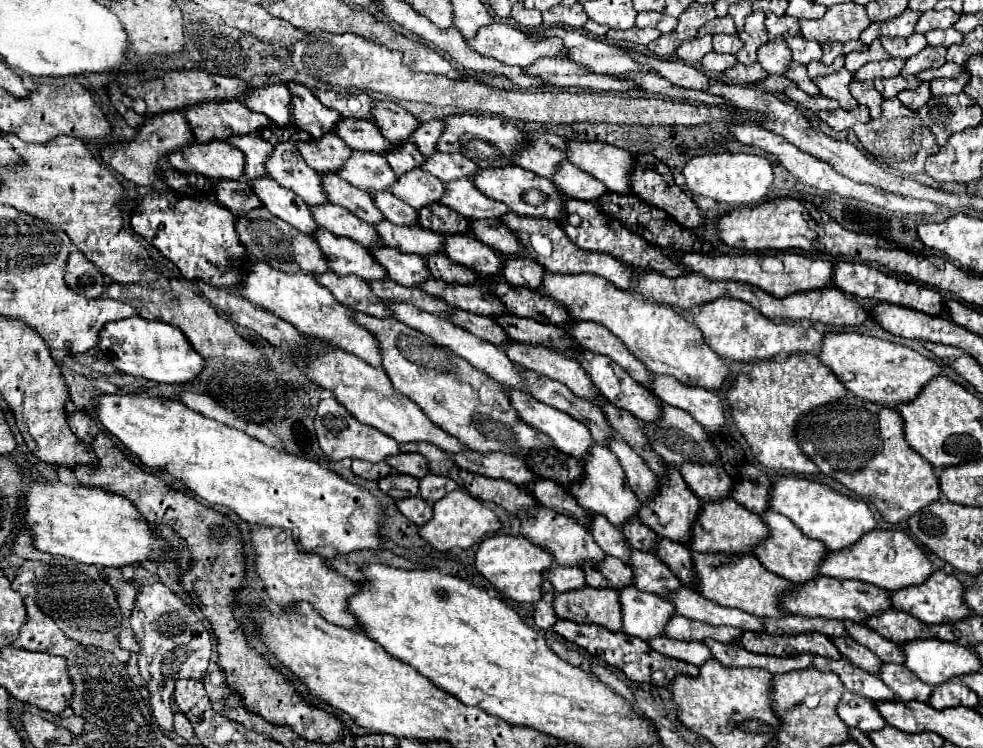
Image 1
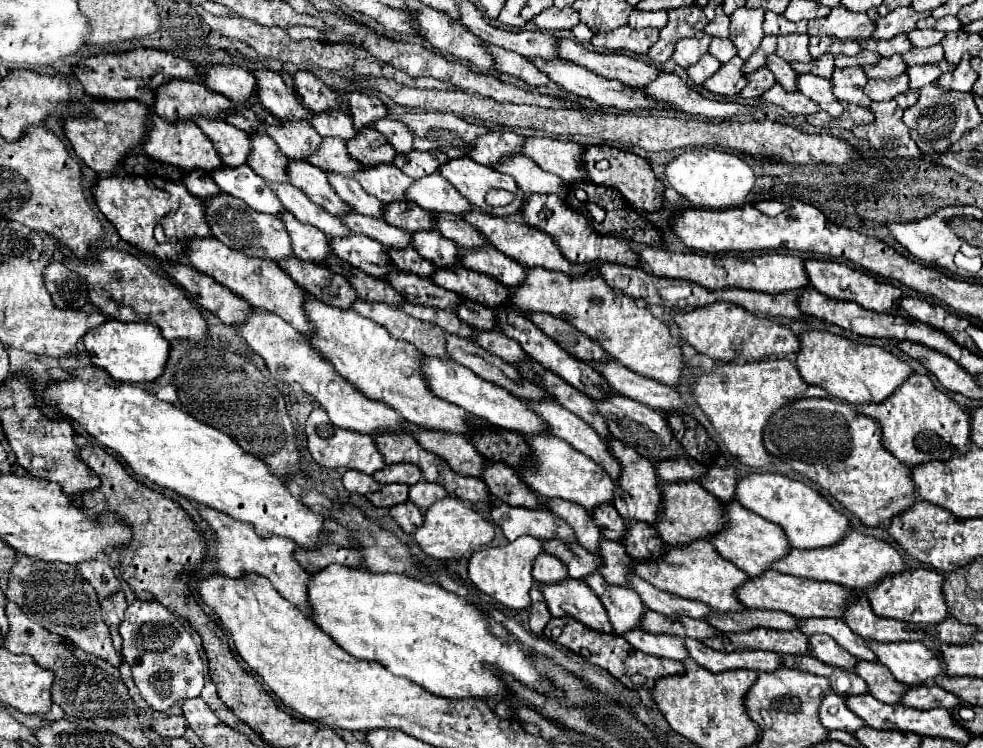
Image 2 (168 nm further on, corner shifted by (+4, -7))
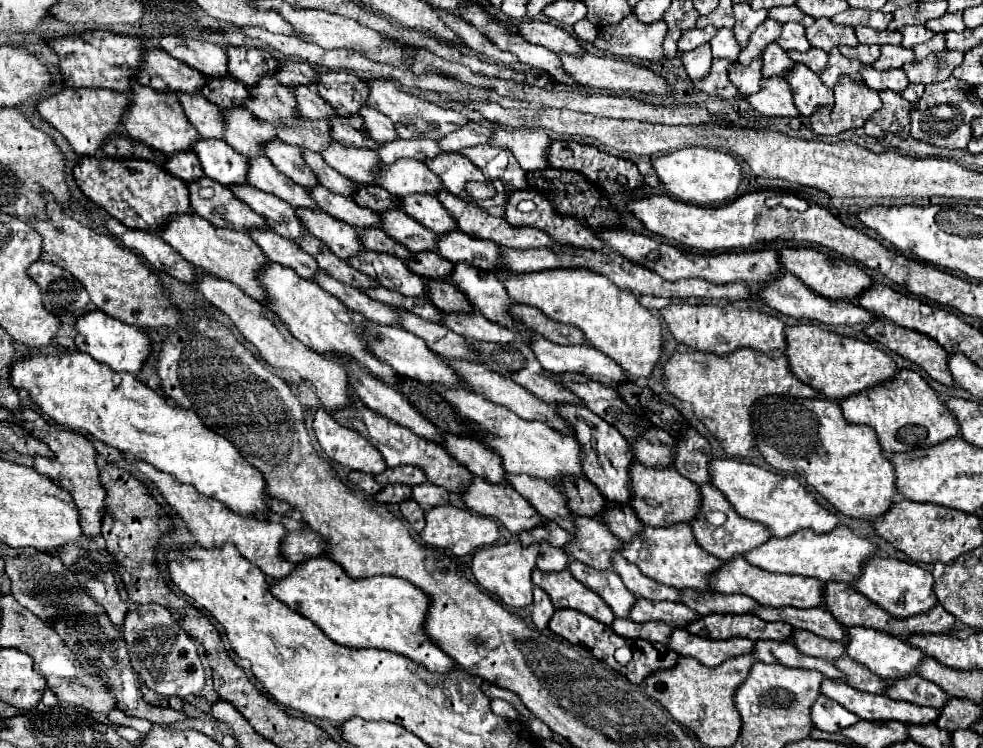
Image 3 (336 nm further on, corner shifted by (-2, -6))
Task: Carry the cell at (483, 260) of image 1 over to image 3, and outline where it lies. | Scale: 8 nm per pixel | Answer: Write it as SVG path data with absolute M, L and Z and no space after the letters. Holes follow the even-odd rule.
M401 210L381 212L383 230L403 246L407 246L411 252L433 252L437 250L437 234L421 224L415 222L409 214L403 214Z

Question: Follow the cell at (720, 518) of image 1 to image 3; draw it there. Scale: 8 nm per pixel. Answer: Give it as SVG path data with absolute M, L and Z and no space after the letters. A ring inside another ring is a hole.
M635 462L631 466L631 478L633 478L631 506L643 524L647 524L647 526L673 526L673 524L681 524L681 522L689 524L697 516L699 504L701 504L699 486L695 482L687 480L685 476L677 474L677 470L647 468L647 466Z

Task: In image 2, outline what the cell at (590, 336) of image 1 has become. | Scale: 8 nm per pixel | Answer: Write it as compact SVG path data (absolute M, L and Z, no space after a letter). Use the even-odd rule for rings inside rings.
M531 313L527 317L547 337L551 337L561 349L575 355L577 359L581 359L581 361L609 359L607 353L597 343L591 343L591 339L587 339L583 333L575 331L575 327L571 327L571 323L567 323L565 319L559 319L559 317L553 317L553 315L543 315L543 313Z

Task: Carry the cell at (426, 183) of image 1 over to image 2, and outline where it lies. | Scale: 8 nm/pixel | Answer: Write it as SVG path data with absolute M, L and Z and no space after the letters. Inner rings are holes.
M379 163L375 167L363 167L363 171L359 171L355 175L355 179L361 183L361 187L369 195L377 197L383 203L407 199L403 195L403 191L411 185L411 177L403 175L391 163Z

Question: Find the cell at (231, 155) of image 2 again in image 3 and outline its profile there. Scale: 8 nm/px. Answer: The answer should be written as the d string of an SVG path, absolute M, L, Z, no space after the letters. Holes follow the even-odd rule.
M179 94L179 102L185 108L185 114L193 128L201 134L201 138L223 140L225 122L223 112L217 110L217 106L213 106L203 94Z

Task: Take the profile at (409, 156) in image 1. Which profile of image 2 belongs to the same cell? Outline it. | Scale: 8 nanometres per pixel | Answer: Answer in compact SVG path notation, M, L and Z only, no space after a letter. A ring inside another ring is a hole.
M371 127L359 129L357 135L345 143L347 143L347 153L363 165L391 163L391 159L397 155L397 151L387 143L387 139L383 139L383 135L379 135L379 131Z

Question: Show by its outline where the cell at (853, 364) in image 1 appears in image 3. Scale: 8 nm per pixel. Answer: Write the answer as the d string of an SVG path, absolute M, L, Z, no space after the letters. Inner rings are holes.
M799 324L793 328L787 326L785 334L787 334L787 360L791 372L797 378L801 378L803 384L819 390L821 394L837 402L853 394L865 392L869 388L891 382L899 370L893 358L881 352L879 348L857 338L839 336L815 324Z

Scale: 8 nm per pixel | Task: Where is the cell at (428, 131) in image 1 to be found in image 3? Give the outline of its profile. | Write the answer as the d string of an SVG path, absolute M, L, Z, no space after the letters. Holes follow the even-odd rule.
M363 106L359 110L359 116L365 120L365 132L377 140L377 142L393 142L393 138L399 138L397 136L397 130L393 128L393 122L381 114L379 110L373 110L369 106Z

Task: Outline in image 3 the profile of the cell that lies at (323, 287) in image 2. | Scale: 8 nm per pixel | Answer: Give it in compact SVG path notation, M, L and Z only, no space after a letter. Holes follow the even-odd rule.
M251 230L251 238L259 244L263 254L271 262L293 268L305 280L315 280L315 274L319 272L317 262L313 262L313 256L305 254L295 242L289 242L273 232L257 232L257 230Z

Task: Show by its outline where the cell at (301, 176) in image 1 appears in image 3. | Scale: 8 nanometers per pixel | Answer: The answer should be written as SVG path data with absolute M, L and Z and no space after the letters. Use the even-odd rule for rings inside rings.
M233 108L225 110L225 142L247 158L261 156L261 146L277 138L277 130L253 116L249 110Z

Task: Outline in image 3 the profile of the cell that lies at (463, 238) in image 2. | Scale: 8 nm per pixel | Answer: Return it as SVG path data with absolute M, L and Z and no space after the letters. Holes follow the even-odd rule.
M411 194L405 196L403 202L403 212L413 216L417 222L421 222L425 228L433 230L435 234L449 234L457 230L457 224L453 216L437 202L435 196L421 196L421 194Z

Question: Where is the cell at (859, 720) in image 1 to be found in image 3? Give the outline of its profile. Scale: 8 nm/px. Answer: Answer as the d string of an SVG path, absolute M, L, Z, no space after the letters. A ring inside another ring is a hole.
M823 694L813 704L811 718L813 718L815 728L823 732L839 732L847 726L853 726L859 720L857 714L845 710L839 702L833 702L831 698L825 698Z

